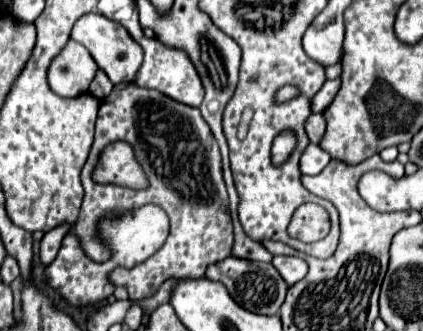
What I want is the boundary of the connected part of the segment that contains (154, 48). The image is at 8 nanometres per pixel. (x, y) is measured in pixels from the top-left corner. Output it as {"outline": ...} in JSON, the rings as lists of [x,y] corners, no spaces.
{"outline":[[[137,18],[133,22],[133,26],[127,28],[127,32],[131,32],[131,36],[143,46],[143,52],[145,52],[145,62],[139,68],[133,82],[137,86],[155,88],[155,90],[163,92],[165,96],[169,96],[169,98],[173,98],[177,102],[183,102],[183,104],[189,104],[189,106],[199,106],[203,86],[201,86],[201,80],[199,80],[197,70],[193,68],[193,62],[189,60],[189,56],[185,56],[183,50],[175,50],[175,48],[169,48],[169,46],[165,48],[165,44],[161,44],[157,38],[145,38]]]}

